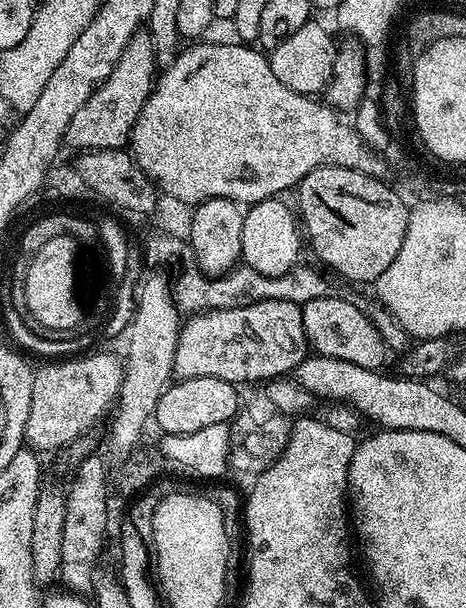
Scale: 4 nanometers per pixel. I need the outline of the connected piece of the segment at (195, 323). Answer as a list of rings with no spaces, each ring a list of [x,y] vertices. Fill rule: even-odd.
[[[274,299],[236,305],[226,309],[212,309],[189,317],[181,325],[173,375],[183,380],[189,380],[192,377],[222,378],[223,381],[230,381],[237,386],[243,385],[242,382],[246,381],[267,382],[295,371],[295,368],[307,359],[309,348],[303,309],[299,304]]]

